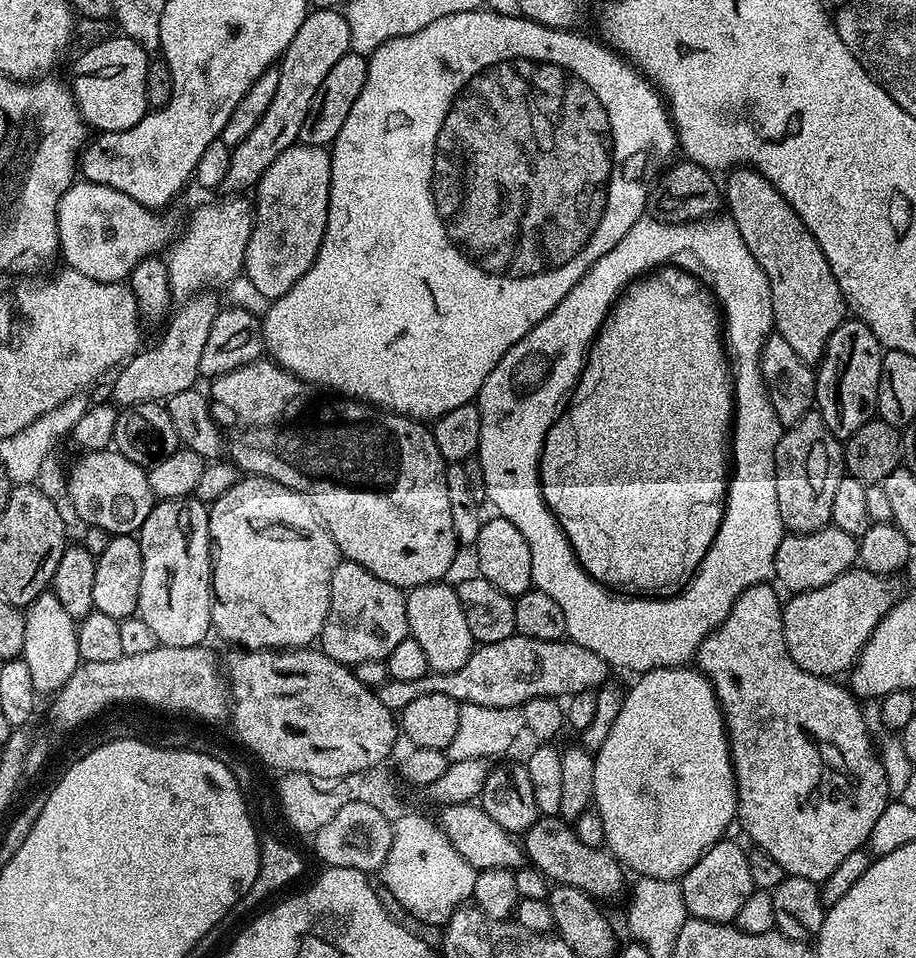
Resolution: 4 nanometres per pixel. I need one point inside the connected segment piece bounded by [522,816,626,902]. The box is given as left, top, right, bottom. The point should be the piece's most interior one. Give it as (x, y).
(550, 844)

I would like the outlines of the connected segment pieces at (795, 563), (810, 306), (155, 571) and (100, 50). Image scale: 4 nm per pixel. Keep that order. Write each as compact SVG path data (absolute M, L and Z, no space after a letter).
M829 526L819 528L817 532L785 534L774 554L774 576L777 581L780 579L781 589L789 588L789 593L795 594L826 586L826 582L834 582L834 578L848 571L857 560L857 537L846 534L846 530Z
M741 166L727 173L728 185L722 188L727 215L732 217L746 250L754 254L754 262L762 266L770 282L772 322L775 331L798 353L802 362L815 365L824 356L826 342L846 319L844 295L822 254L822 246L806 230L806 222L778 194L778 190L760 172Z
M197 498L162 500L153 503L138 539L142 550L142 586L138 594L138 614L154 630L163 646L189 648L204 644L212 628L212 562L214 548L208 539L209 505Z
M123 34L100 40L72 64L70 87L80 118L97 133L130 130L149 111L146 74L150 54L138 42Z

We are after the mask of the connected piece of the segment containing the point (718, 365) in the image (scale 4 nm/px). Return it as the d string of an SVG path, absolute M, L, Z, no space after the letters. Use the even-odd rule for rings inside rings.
M661 266L629 284L620 293L620 299L613 304L599 334L592 341L592 347L588 349L588 359L584 362L584 369L580 371L580 379L566 407L546 434L540 455L542 498L562 526L580 564L600 584L632 598L679 596L688 587L718 534L726 503L726 445L730 440L730 425L734 419L734 389L730 379L730 361L722 343L722 313L713 293L703 283L700 285L690 273L672 267L676 266ZM692 408L696 408L696 424L692 424ZM620 448L708 448L708 456L702 456L702 482L690 482L690 490L662 490L662 482L652 484L628 480L628 474L624 474L628 472L628 460L624 460L624 450Z

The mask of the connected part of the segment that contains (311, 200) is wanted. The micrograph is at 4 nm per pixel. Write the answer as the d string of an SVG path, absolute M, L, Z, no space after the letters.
M297 142L266 166L266 174L255 186L252 233L244 255L243 275L248 276L258 295L265 296L265 301L282 298L318 258L326 234L331 165L327 147Z

